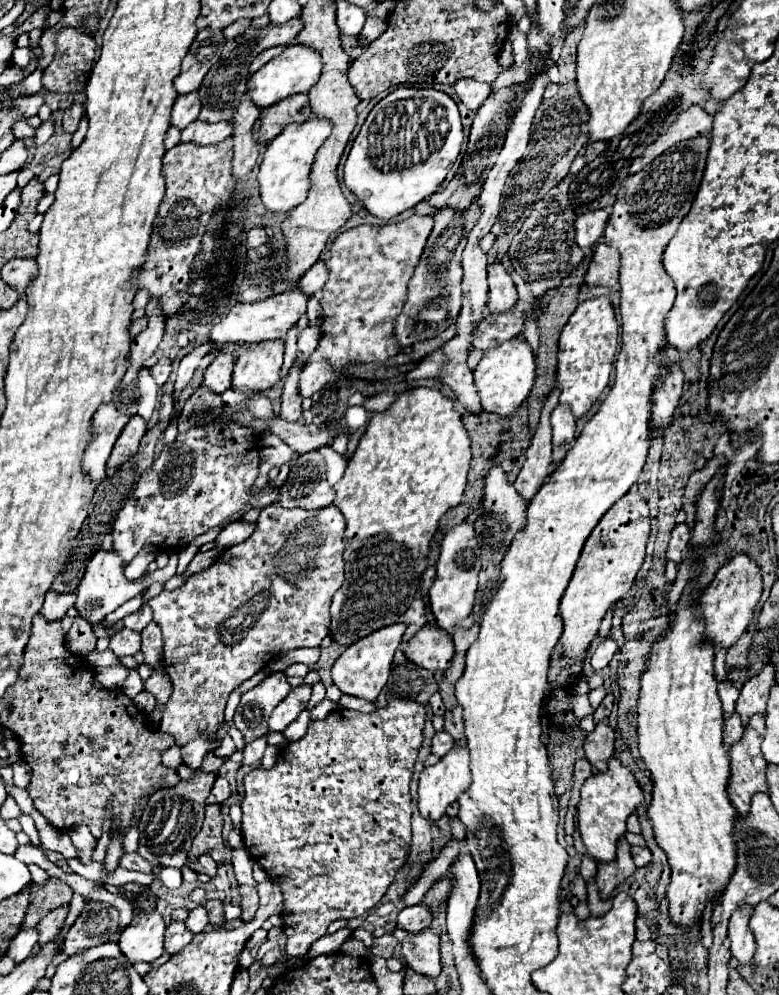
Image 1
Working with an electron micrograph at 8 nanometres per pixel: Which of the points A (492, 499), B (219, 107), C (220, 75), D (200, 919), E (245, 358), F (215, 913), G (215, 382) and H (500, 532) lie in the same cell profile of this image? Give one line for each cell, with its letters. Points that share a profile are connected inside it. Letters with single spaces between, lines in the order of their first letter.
A H
B C
D
E
F
G

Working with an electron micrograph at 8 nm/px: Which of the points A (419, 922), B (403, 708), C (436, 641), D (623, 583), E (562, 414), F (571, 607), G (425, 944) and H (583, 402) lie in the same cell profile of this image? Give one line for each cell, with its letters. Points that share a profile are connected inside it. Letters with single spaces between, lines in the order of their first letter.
A
B
C
D F
E
G
H

